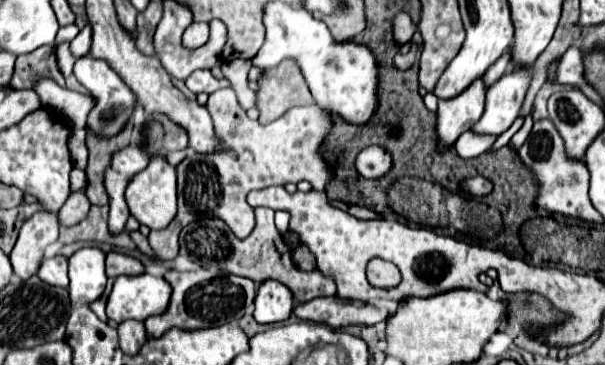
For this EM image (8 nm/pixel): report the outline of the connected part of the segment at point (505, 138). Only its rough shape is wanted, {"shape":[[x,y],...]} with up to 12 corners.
{"shape":[[519,115],[515,123],[493,143],[491,149],[509,145],[511,137],[521,129],[525,117]]}

